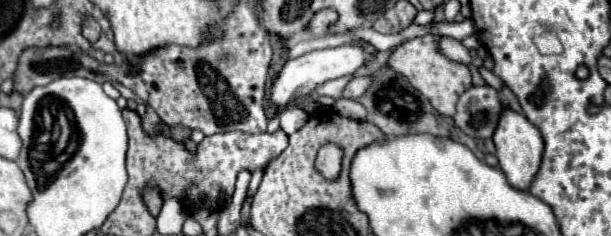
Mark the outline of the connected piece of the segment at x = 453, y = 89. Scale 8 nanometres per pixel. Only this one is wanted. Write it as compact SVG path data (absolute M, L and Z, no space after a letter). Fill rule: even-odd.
M421 35L415 39L409 39L405 43L401 43L393 55L389 57L389 65L399 71L401 75L405 75L409 79L409 83L421 93L425 95L433 109L445 117L453 117L455 115L455 103L457 99L473 85L471 83L471 71L467 65L463 63L455 63L451 59L447 59L441 51L439 51L439 35Z

